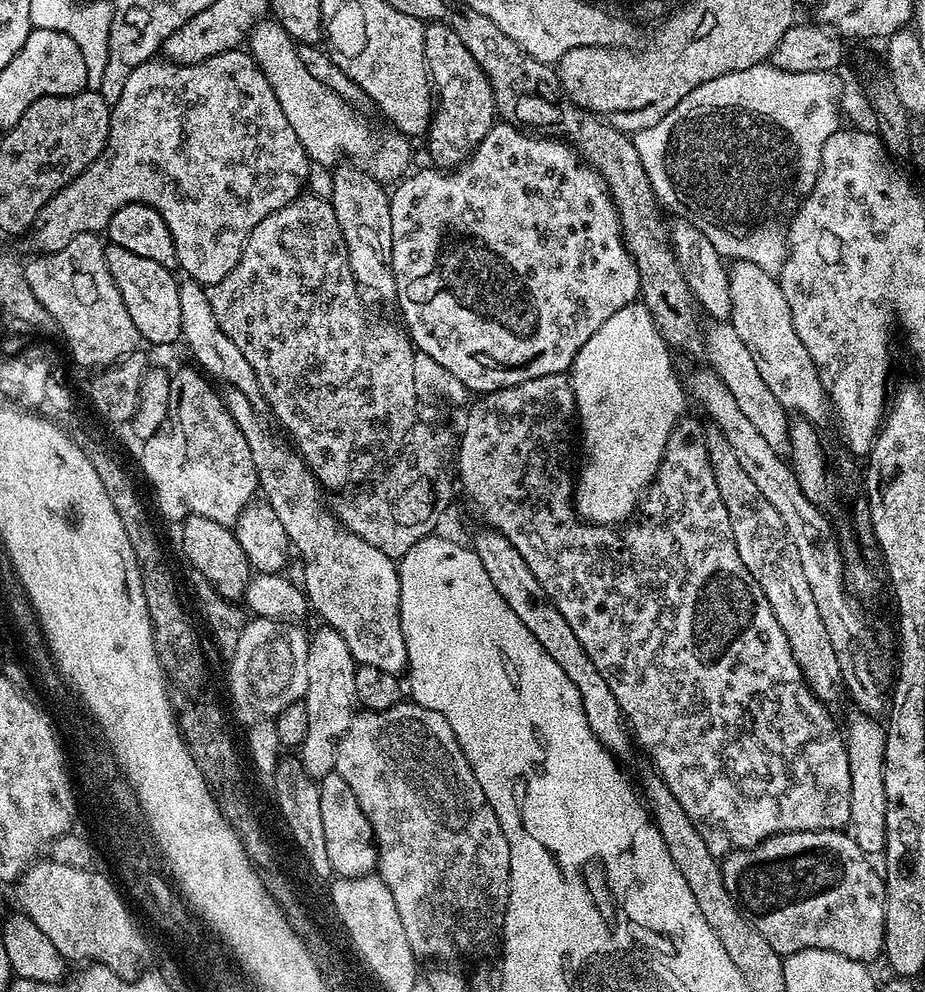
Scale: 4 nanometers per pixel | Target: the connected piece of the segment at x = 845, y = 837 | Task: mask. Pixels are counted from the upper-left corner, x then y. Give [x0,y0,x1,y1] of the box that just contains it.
[720,830,884,965]

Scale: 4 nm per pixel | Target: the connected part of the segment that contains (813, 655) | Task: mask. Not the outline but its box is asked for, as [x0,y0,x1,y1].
[704,426,842,706]

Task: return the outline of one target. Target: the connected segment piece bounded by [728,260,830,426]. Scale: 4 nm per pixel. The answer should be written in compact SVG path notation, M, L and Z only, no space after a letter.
M745 260L735 261L728 268L728 278L732 307L730 323L734 330L738 330L738 338L746 342L746 350L750 350L754 357L758 374L762 374L766 386L770 386L770 394L774 394L789 413L823 426L828 416L830 420L828 395L818 378L814 358L810 358L806 346L802 346L802 338L798 338L798 330L794 330L790 302L786 302L786 294L782 294L779 279L762 270L762 266L754 266Z

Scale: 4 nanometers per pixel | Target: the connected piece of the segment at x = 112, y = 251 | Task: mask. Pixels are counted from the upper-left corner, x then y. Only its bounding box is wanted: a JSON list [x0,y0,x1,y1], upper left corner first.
[104,244,182,344]

